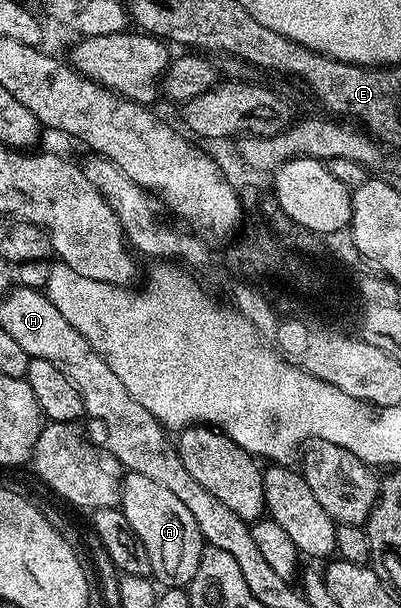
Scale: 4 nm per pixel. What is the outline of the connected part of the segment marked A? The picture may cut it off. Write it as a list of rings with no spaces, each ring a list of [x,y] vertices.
[[[129,473],[124,476],[121,485],[119,509],[127,521],[131,521],[131,529],[135,529],[139,541],[143,541],[143,549],[147,549],[147,557],[151,557],[152,578],[165,589],[188,588],[199,569],[207,544],[187,505],[183,505],[171,489],[163,489],[163,485],[151,481],[151,477]]]

